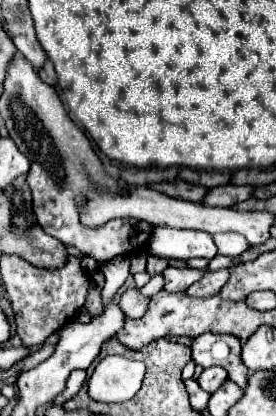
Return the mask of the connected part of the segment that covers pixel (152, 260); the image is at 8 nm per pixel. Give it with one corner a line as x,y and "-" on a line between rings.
146,247
146,253
148,253
148,273
154,275
154,273
162,273
166,267
178,267
178,261
176,259
158,259
158,257
152,257
150,255
150,249

